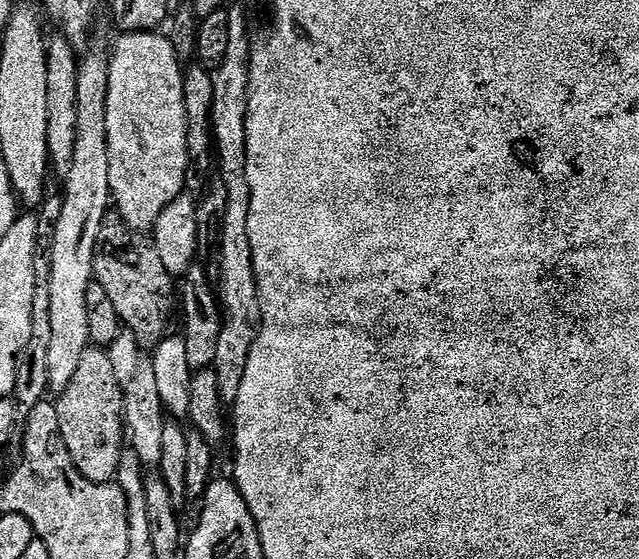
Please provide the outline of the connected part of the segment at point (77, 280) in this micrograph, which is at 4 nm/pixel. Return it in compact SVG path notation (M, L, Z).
M105 48L95 49L92 53L82 54L77 75L77 145L73 150L73 167L65 174L67 186L61 189L63 206L61 219L55 221L55 238L51 244L51 322L53 333L49 335L49 386L61 391L69 387L81 355L89 347L89 315L85 307L85 295L89 291L95 275L93 255L97 243L97 231L109 215L113 202L109 187L109 147L107 146L107 92L109 91L109 53Z

